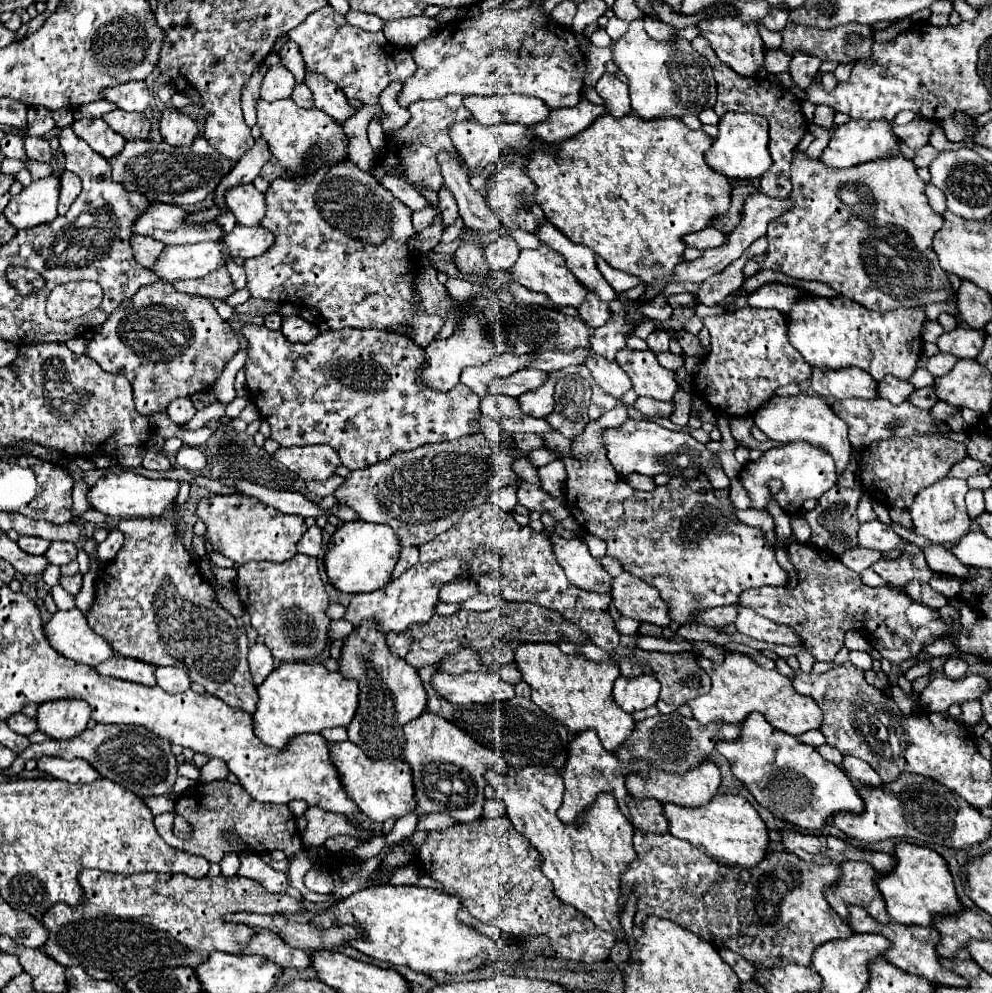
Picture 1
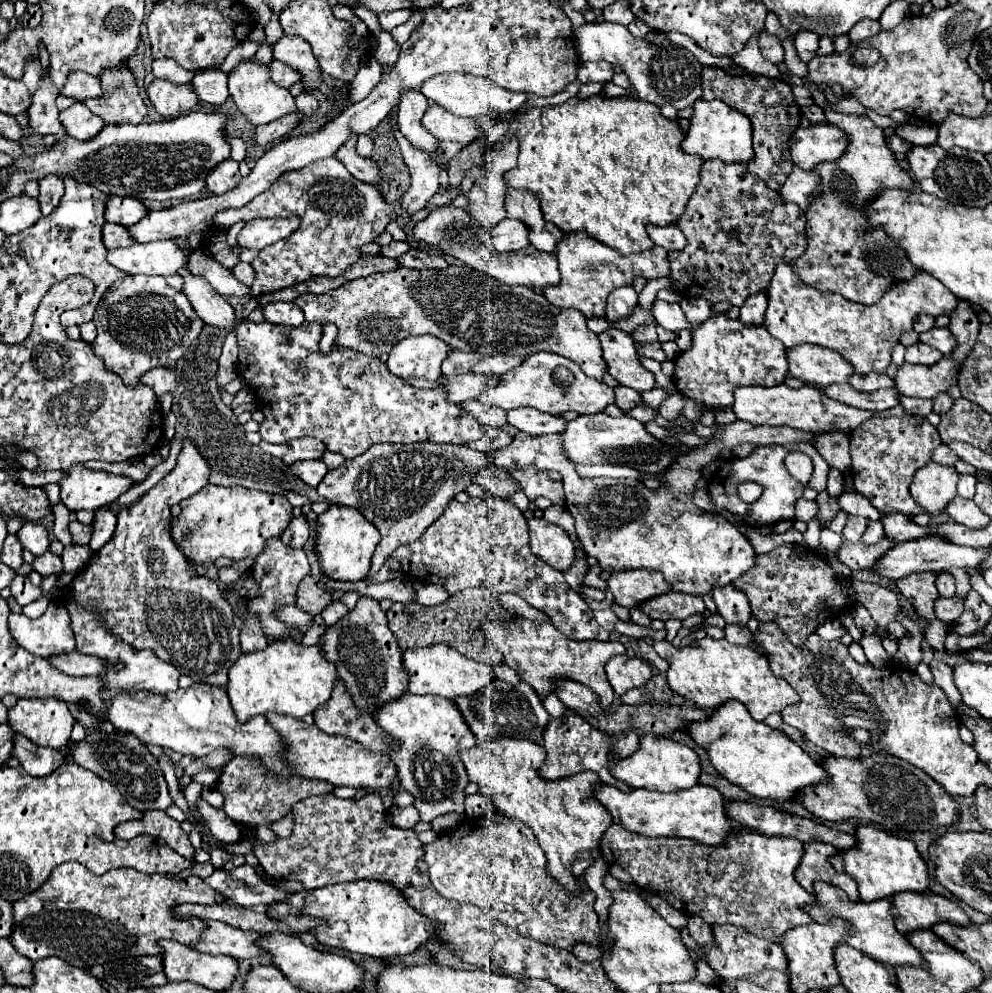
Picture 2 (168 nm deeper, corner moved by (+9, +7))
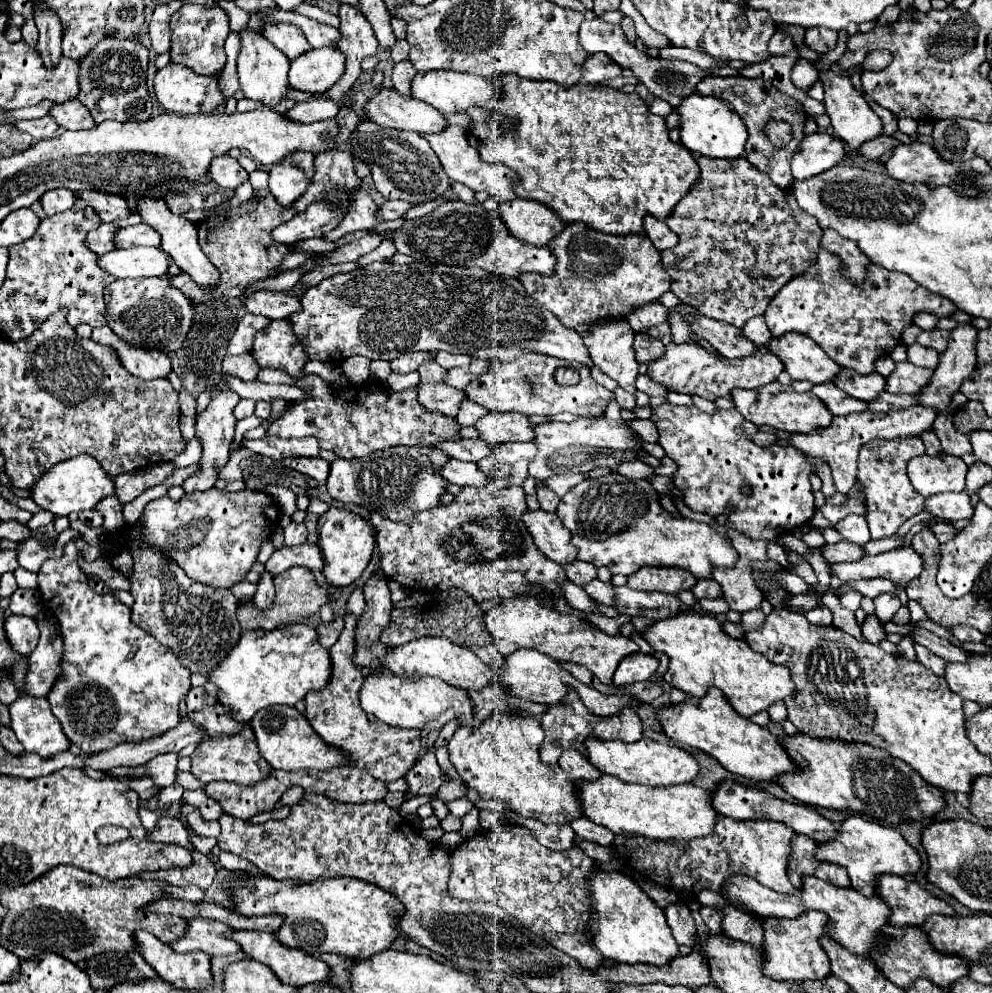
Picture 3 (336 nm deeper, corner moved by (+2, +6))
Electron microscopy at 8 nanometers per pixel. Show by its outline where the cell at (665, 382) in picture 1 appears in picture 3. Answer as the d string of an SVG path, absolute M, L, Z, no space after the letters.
M625 320L615 324L599 324L583 334L591 360L623 390L635 394L639 364L633 356L633 330Z

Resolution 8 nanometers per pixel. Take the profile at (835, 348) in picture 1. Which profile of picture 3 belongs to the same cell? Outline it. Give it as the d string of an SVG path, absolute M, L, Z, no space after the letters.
M827 250L819 252L817 262L807 268L803 276L795 276L795 280L787 282L787 288L779 290L779 296L771 300L765 312L765 322L771 330L773 338L779 338L787 332L799 332L813 338L837 364L853 368L859 374L873 374L875 362L881 356L889 356L891 350L901 342L901 332L905 326L913 322L913 316L919 312L929 312L937 318L951 318L957 308L951 300L943 300L943 296L935 296L935 292L927 292L921 284L915 284L911 276L903 276L899 272L887 272L887 268L879 268L871 264L869 280L863 286L853 286L839 274L839 258L829 254Z

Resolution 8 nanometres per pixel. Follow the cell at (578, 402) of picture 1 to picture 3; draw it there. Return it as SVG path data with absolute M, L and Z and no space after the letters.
M509 412L509 414L491 414L477 420L475 428L479 430L479 436L485 438L489 444L501 444L501 442L533 442L535 432L531 432L533 424L525 414Z

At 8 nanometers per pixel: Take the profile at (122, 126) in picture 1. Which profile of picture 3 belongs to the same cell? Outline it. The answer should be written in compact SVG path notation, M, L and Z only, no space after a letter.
M101 40L81 62L79 72L79 100L89 108L93 120L119 120L139 122L151 118L151 98L145 84L147 78L147 48L139 40Z

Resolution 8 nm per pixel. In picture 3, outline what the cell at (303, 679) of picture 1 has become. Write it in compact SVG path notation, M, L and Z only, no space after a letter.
M291 624L271 632L243 632L239 644L209 676L219 688L219 700L233 708L235 720L249 722L257 710L273 704L295 706L307 692L319 692L329 684L331 656L319 646L317 632L305 624Z

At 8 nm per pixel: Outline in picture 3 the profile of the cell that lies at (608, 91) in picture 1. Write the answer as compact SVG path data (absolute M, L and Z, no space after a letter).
M599 52L599 54L591 54L587 60L585 60L585 64L583 64L583 68L581 68L581 74L583 74L583 80L587 82L587 84L599 84L599 82L603 82L603 80L609 80L609 78L615 78L615 76L619 76L621 74L621 66L617 64L617 62L613 62L607 54L603 54L603 52Z

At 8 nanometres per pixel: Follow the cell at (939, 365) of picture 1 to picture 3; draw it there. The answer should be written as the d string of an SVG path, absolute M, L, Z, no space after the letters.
M911 344L907 346L907 360L911 364L917 364L917 366L925 366L925 368L937 368L939 364L939 352L937 350L931 350L931 348L925 348L921 344Z

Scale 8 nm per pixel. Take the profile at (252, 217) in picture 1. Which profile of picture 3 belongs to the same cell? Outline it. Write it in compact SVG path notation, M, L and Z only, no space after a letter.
M227 154L225 156L217 156L211 162L209 176L221 188L231 188L231 190L235 190L237 186L241 186L243 182L249 180L249 174L241 168L241 164L235 158L227 156Z

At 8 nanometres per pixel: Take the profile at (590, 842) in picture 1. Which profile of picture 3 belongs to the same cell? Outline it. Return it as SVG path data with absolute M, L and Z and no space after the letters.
M495 714L487 722L481 722L473 728L461 726L449 740L449 756L451 764L455 766L457 774L467 782L467 786L475 788L481 798L485 800L503 800L509 804L511 810L525 818L535 818L543 824L569 824L577 818L583 818L583 804L579 800L579 790L577 790L577 780L597 780L601 772L593 768L593 764L581 756L577 750L567 750L559 758L555 766L545 766L539 758L539 744L543 742L543 728L535 716L507 716L507 714Z

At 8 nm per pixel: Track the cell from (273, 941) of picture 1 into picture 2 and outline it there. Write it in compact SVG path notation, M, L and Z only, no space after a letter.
M208 921L194 949L212 955L222 953L234 959L250 959L250 957L264 955L264 951L256 947L258 937L260 935L256 935L254 931L242 931L220 921Z

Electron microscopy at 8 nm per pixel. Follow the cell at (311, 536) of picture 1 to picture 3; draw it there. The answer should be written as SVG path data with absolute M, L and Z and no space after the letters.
M289 522L289 526L285 528L285 546L299 546L307 540L307 528L305 524L297 524L297 522Z

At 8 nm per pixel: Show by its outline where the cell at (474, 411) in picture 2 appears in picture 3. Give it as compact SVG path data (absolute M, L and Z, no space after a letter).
M467 398L467 400L461 404L461 410L459 410L459 414L457 414L457 422L459 422L461 426L473 426L475 420L483 418L485 414L487 414L487 410L485 410L481 404L475 404L473 400Z

